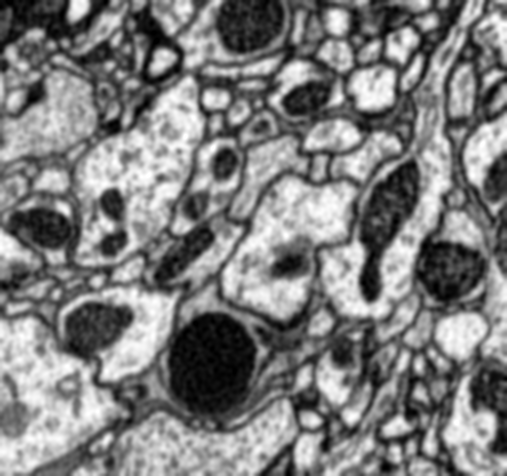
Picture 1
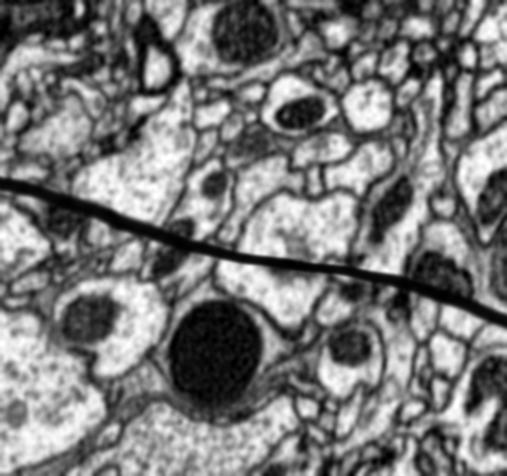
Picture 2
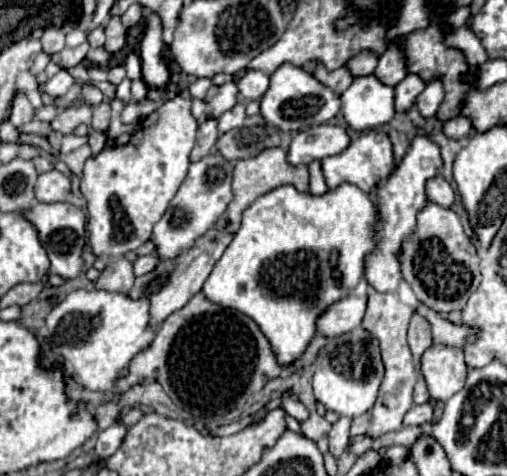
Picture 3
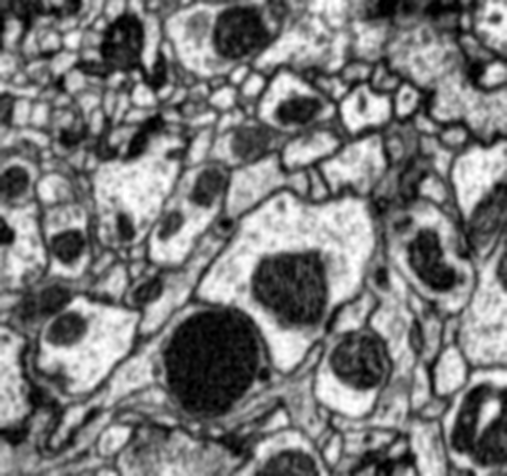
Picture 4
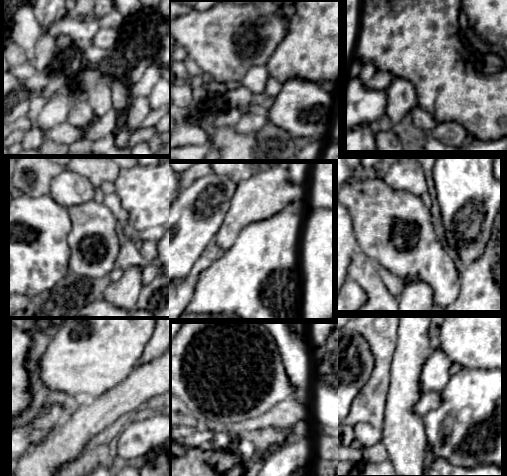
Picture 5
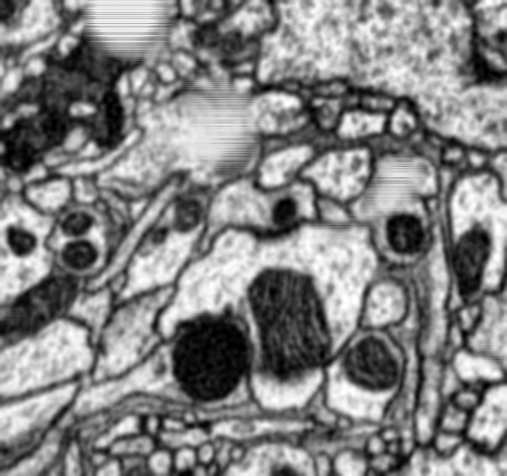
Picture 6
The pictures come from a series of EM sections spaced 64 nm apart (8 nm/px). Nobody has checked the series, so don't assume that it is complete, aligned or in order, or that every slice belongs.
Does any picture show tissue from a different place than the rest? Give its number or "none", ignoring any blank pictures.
none

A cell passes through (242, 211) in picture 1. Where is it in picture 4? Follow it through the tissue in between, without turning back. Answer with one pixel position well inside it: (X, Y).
(249, 184)

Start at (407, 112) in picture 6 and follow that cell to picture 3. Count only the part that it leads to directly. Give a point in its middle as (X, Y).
(406, 93)

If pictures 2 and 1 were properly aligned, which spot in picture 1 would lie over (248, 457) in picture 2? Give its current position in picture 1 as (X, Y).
(246, 465)

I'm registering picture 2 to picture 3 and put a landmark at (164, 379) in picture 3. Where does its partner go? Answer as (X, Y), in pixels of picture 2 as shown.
(167, 370)

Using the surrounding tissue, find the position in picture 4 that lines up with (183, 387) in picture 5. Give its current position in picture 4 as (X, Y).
(169, 380)

